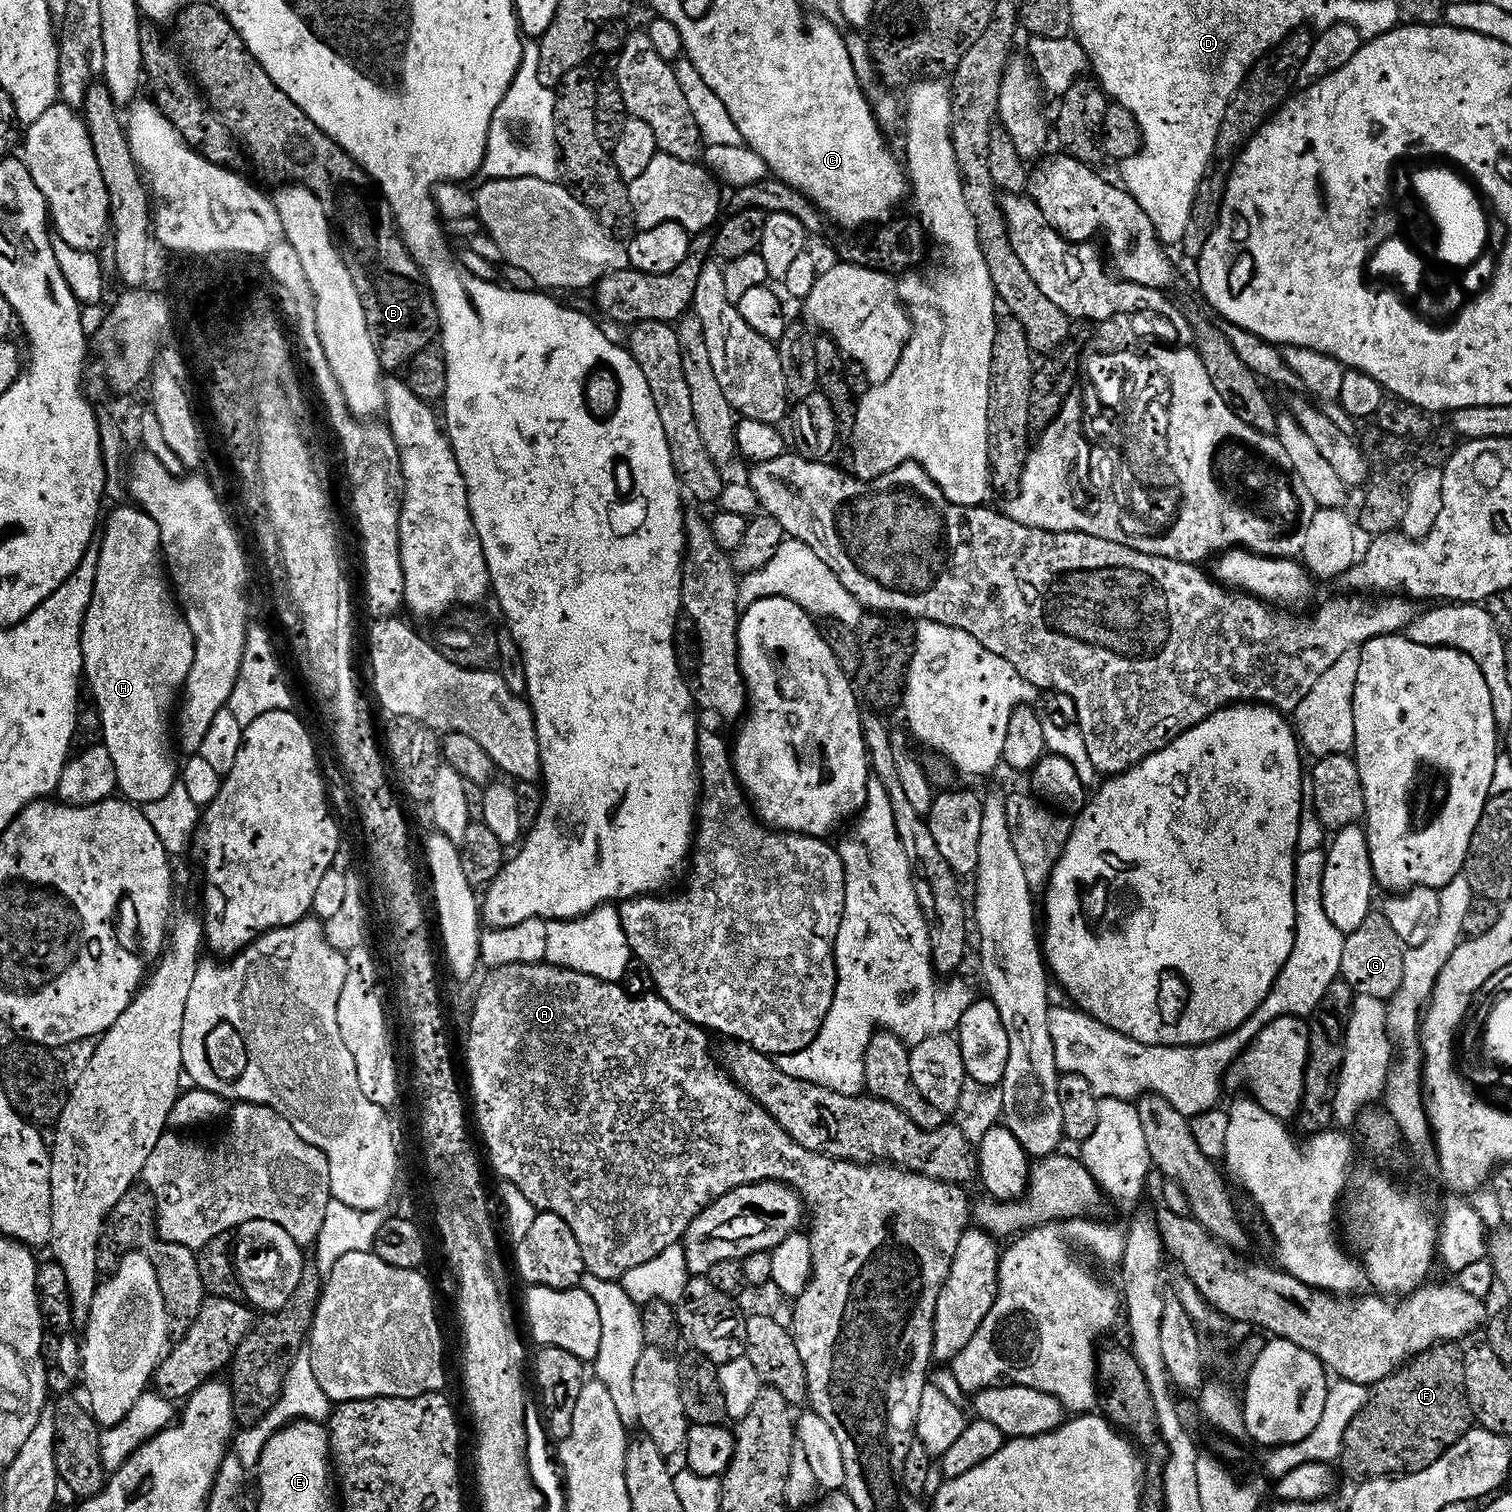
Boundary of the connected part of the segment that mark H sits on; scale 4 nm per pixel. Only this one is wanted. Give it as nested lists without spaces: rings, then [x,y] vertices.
[[[116,506],[108,516],[108,525],[103,525],[102,535],[99,537],[100,557],[98,558],[98,570],[96,571],[96,581],[94,582],[94,594],[88,607],[88,613],[84,616],[84,629],[82,630],[82,654],[84,655],[83,679],[92,687],[92,696],[96,699],[96,708],[100,711],[100,724],[104,727],[103,747],[107,748],[110,758],[114,758],[114,770],[116,771],[116,787],[119,795],[123,799],[137,805],[145,806],[158,802],[159,799],[166,798],[170,790],[178,783],[178,764],[172,757],[174,752],[174,713],[178,708],[178,701],[184,691],[184,683],[188,681],[190,670],[194,666],[194,654],[196,653],[196,643],[194,634],[190,630],[188,620],[177,601],[175,591],[170,583],[169,573],[166,571],[166,561],[164,553],[160,547],[160,531],[158,522],[140,511],[139,507]]]

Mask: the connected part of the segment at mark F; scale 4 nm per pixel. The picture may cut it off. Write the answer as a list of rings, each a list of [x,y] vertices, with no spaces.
[[[1455,1343],[1435,1344],[1421,1356],[1409,1360],[1407,1365],[1392,1376],[1378,1382],[1368,1393],[1368,1401],[1346,1430],[1344,1449],[1338,1461],[1339,1467],[1355,1482],[1383,1480],[1398,1476],[1411,1476],[1413,1472],[1426,1470],[1432,1463],[1455,1446],[1474,1427],[1469,1393],[1460,1392],[1464,1384],[1464,1356]]]

